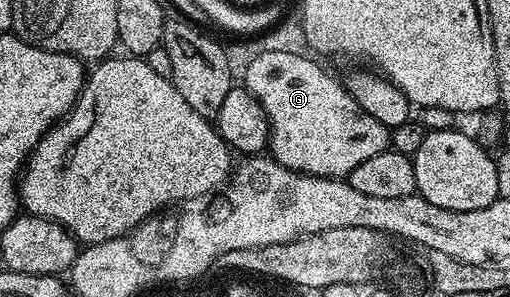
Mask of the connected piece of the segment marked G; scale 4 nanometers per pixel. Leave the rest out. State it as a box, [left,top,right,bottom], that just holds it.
[244,49,391,179]

